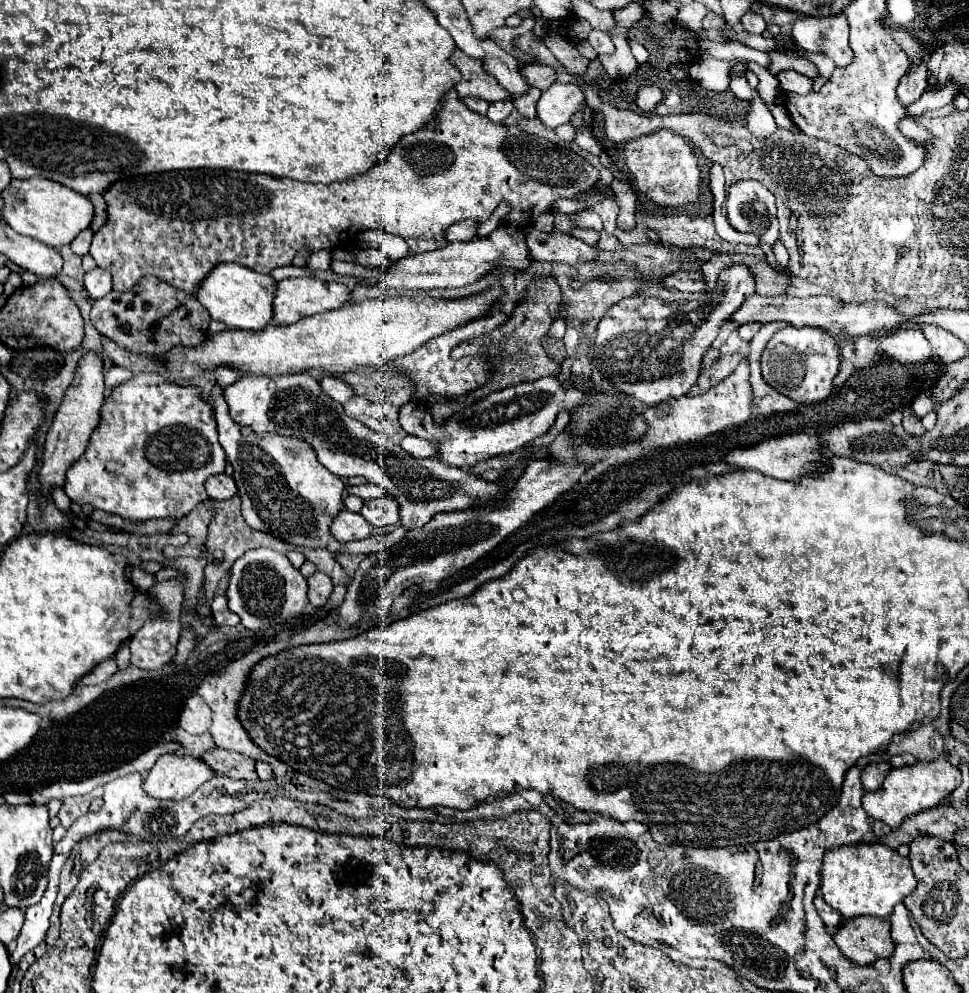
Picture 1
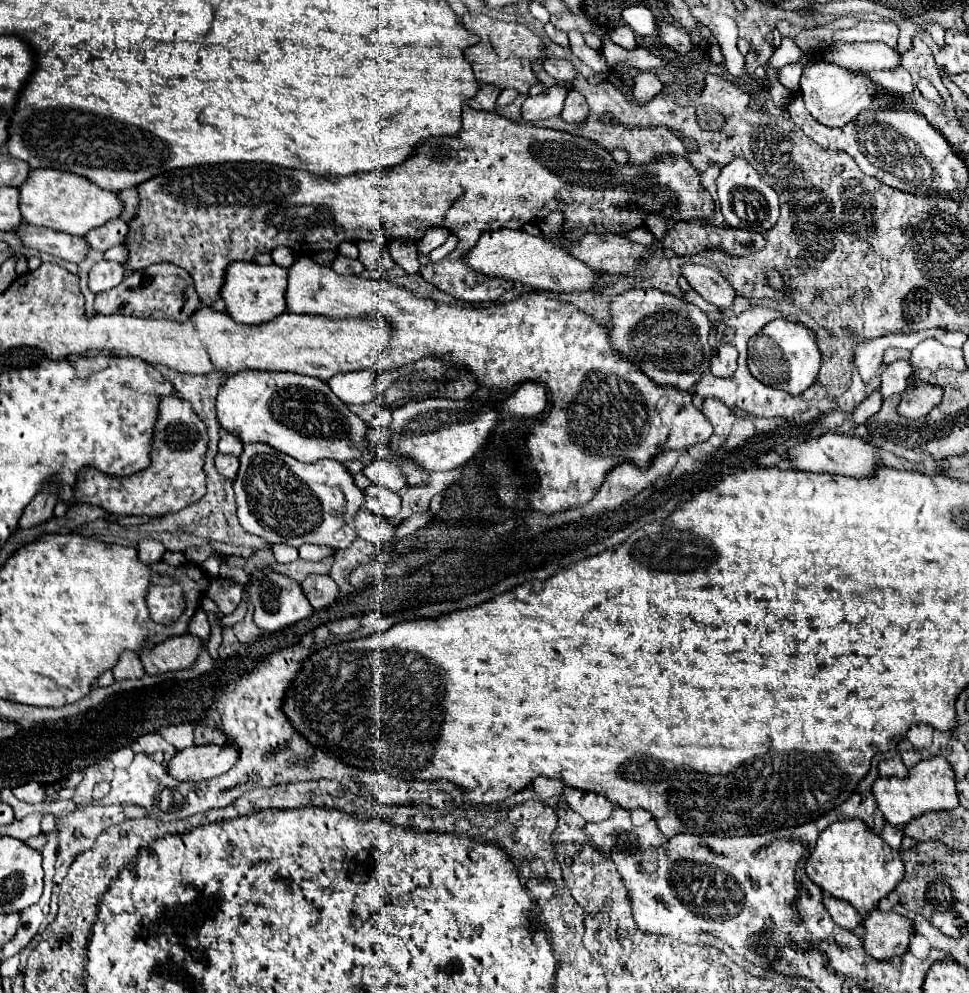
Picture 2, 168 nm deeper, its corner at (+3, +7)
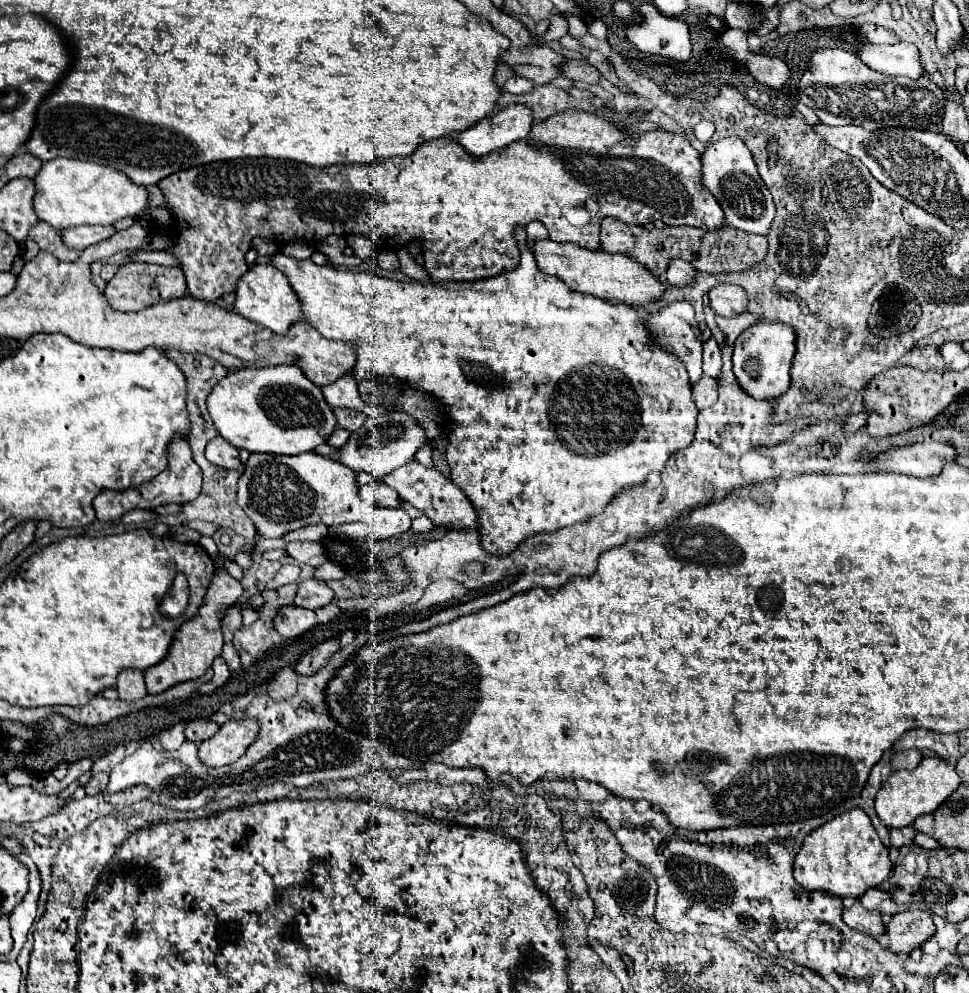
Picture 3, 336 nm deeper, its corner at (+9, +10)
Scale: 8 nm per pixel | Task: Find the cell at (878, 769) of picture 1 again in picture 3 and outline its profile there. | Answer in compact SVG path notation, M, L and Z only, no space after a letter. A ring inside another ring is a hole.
M903 750L903 752L893 754L889 766L891 766L893 770L911 770L911 768L915 768L915 766L919 764L921 758L923 758L923 756L921 756L919 750Z

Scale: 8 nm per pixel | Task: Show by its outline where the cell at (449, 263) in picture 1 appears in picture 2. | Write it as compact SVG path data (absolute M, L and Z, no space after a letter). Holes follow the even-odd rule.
M499 229L483 233L479 243L471 249L471 253L463 259L467 267L481 271L489 277L503 277L513 283L527 285L529 289L539 291L555 291L555 293L569 293L569 291L587 291L595 287L595 281L601 277L603 271L595 271L583 261L575 259L563 247L555 245L545 237L535 237L525 233L523 229Z

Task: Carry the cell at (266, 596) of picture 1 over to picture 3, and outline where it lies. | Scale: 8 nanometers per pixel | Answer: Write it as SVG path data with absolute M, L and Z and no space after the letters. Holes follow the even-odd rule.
M295 604L281 606L281 610L273 616L273 628L283 638L299 638L307 630L311 630L315 624L317 624L315 612L295 606Z

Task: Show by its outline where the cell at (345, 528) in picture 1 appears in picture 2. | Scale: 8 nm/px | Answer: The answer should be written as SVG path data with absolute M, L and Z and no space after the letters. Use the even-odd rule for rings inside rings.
M359 511L359 515L355 517L355 529L359 539L375 545L385 545L395 539L397 525L393 525L387 517L381 517L377 513Z

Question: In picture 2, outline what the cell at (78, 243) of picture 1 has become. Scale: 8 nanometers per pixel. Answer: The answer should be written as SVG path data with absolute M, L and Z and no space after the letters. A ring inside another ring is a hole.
M113 219L107 225L97 227L95 231L89 231L85 235L85 239L91 243L93 249L103 253L103 251L107 251L107 249L111 249L115 245L121 245L125 241L125 235L127 235L128 230L128 224L125 221Z

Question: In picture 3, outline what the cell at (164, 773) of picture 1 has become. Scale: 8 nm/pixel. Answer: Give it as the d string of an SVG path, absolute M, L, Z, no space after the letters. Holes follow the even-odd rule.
M233 718L223 724L219 734L199 744L199 760L211 768L233 764L245 754L247 746L255 740L255 734L255 722Z

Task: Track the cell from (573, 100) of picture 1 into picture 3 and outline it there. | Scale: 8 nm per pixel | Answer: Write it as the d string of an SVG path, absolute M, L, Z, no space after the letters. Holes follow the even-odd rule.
M511 104L499 110L495 116L487 116L461 132L457 142L471 154L483 156L491 150L499 150L529 134L533 112L527 104Z

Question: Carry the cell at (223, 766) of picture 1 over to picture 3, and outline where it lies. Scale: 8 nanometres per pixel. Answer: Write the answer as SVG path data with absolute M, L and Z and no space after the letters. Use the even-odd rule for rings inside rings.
M191 720L185 724L185 736L191 742L203 742L209 740L219 730L219 724L213 720Z

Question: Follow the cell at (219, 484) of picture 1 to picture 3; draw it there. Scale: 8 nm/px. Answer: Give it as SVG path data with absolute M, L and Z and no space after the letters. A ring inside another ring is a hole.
M221 436L213 438L207 448L205 448L205 456L209 462L213 462L219 468L227 468L227 470L237 470L241 468L241 460L237 454L237 448L231 446L227 440L223 440Z

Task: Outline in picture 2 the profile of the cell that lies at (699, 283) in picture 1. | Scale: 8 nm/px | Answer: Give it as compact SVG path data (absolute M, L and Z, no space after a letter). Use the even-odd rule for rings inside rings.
M687 263L683 267L683 277L689 281L689 285L709 303L713 303L719 309L731 307L737 291L731 287L731 283L711 267Z

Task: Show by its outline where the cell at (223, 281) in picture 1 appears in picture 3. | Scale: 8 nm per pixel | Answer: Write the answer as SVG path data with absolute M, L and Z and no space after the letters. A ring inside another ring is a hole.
M271 264L251 266L239 278L235 294L237 294L237 298L235 298L233 310L239 316L243 316L243 318L247 318L247 320L251 320L255 324L261 324L263 328L273 330L275 334L285 334L291 324L301 320L301 306L299 306L299 300L295 298L295 292L289 288L287 278Z

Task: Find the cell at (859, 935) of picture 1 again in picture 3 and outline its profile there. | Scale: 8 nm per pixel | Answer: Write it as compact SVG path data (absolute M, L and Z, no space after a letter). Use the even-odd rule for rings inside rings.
M907 910L895 914L885 924L885 936L889 938L889 950L893 954L911 952L913 948L919 948L933 932L935 926L931 914L923 910Z

